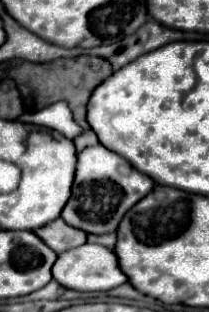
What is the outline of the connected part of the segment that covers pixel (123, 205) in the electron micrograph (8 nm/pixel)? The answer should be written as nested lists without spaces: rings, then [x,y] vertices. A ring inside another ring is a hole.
[[[93,145],[85,147],[77,153],[77,167],[75,167],[75,181],[71,187],[69,203],[65,205],[61,217],[75,229],[93,235],[105,235],[117,231],[123,215],[139,203],[151,189],[155,187],[153,179],[145,173],[137,171],[127,159],[109,151],[107,147]]]

